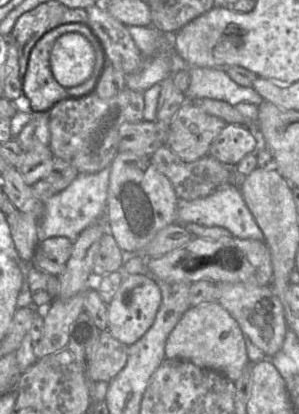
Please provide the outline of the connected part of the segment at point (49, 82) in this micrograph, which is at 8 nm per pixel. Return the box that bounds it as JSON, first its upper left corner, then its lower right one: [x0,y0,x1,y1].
[23,23,99,112]

